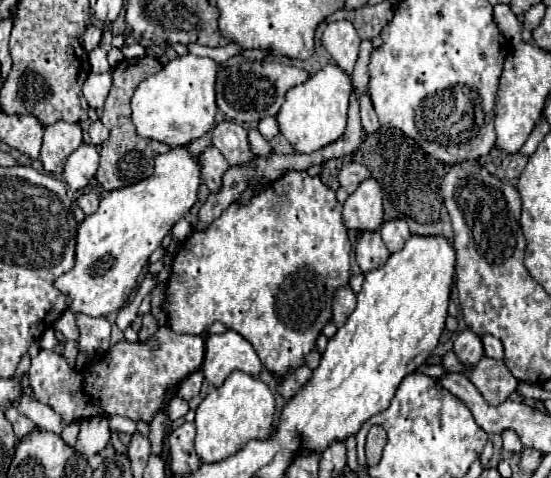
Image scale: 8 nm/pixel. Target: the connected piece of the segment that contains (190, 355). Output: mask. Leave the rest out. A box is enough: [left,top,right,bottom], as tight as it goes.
[29,326,205,424]

